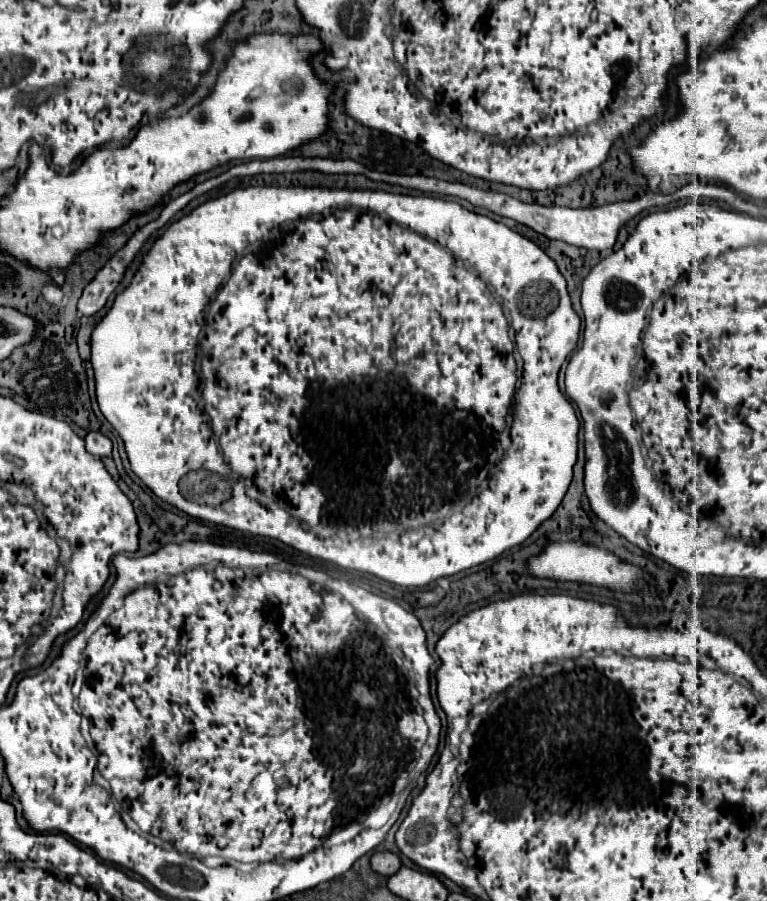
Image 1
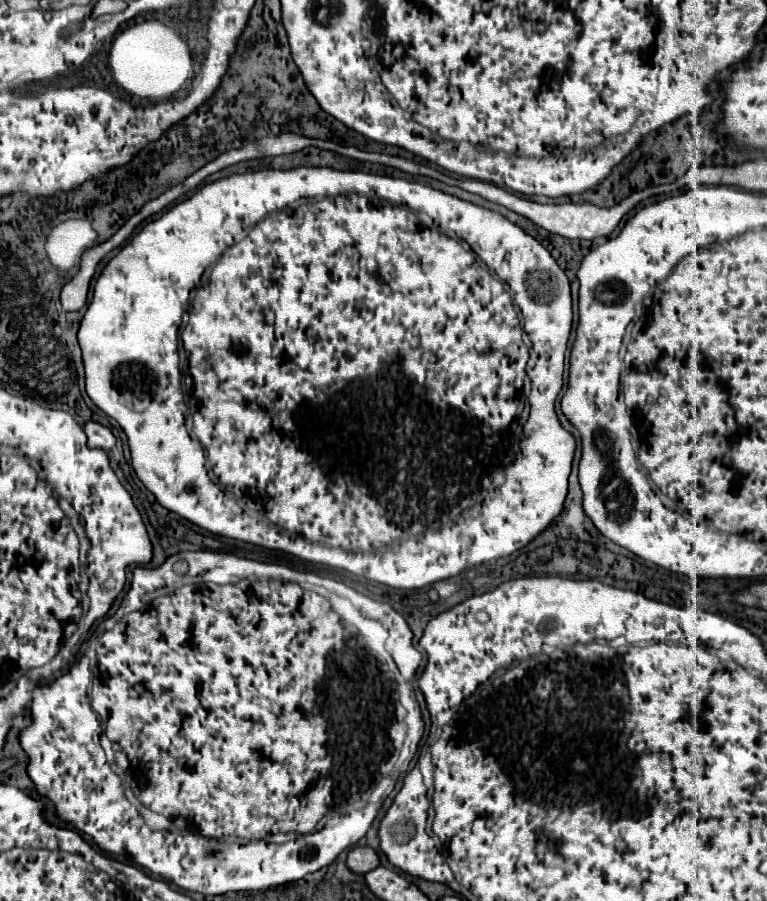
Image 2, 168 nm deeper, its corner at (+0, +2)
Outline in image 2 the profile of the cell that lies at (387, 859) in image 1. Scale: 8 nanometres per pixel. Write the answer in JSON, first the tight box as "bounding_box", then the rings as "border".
{"bounding_box":[346,846,380,874],"border":[[[356,846],[348,852],[346,866],[356,874],[366,874],[366,872],[374,870],[376,866],[380,866],[380,860],[378,860],[378,854],[372,848]]]}

